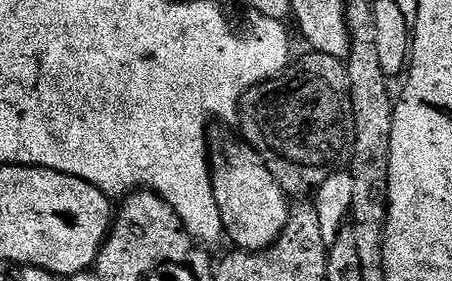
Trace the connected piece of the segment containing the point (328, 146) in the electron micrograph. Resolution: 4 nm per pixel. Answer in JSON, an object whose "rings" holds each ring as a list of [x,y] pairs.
{"rings":[[[311,51],[308,54],[303,65],[296,64],[280,76],[260,81],[252,89],[245,91],[239,101],[237,125],[243,128],[242,140],[263,156],[273,179],[277,179],[277,183],[288,195],[314,194],[321,183],[329,179],[329,175],[340,172],[350,162],[351,148],[355,142],[355,112],[346,64],[340,58],[324,53]]]}

